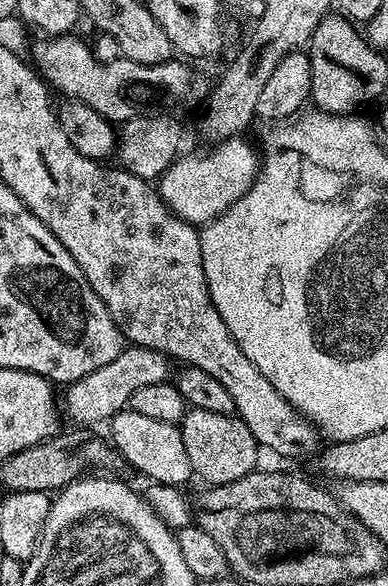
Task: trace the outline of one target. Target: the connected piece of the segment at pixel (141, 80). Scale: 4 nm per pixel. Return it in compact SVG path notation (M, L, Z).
M65 34L51 38L40 38L40 41L32 48L31 63L37 73L42 77L49 89L61 92L62 97L80 101L111 122L125 122L136 116L151 116L161 110L172 110L188 104L191 100L203 99L208 90L208 82L196 74L190 65L180 58L171 58L164 64L154 64L148 67L144 64L135 64L125 58L116 61L99 61L93 49L80 36L76 34Z

